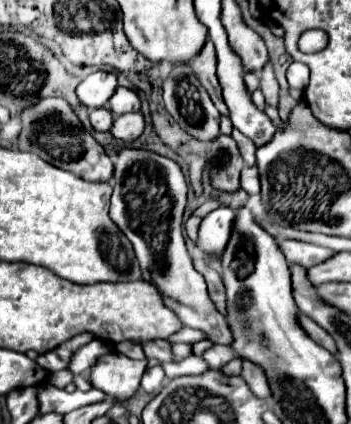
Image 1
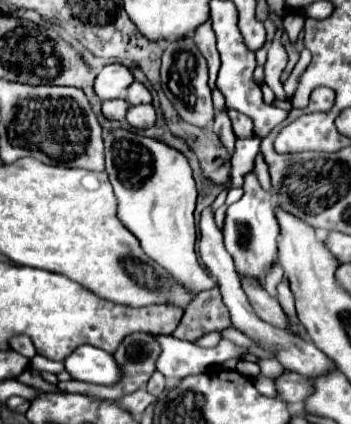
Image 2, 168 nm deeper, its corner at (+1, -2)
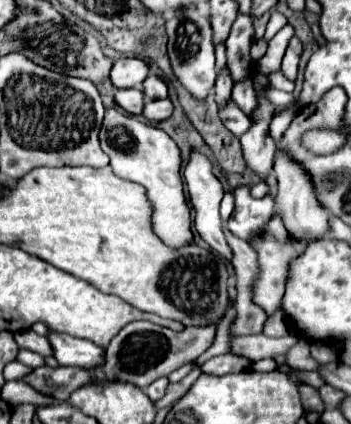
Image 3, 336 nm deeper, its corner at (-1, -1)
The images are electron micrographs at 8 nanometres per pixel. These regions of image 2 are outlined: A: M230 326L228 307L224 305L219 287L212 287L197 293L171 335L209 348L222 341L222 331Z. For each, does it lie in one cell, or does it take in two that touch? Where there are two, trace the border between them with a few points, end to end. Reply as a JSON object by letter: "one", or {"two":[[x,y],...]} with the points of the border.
{"A":{"two":[[221,331],[214,330],[194,340]]}}

